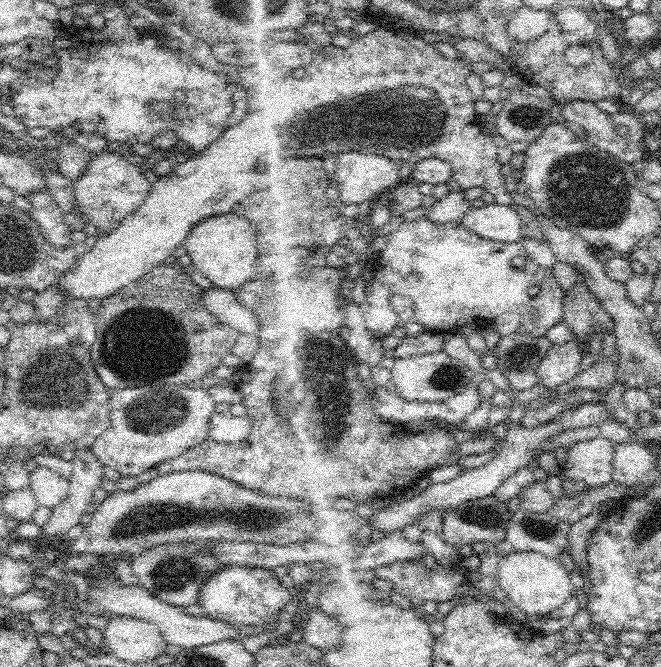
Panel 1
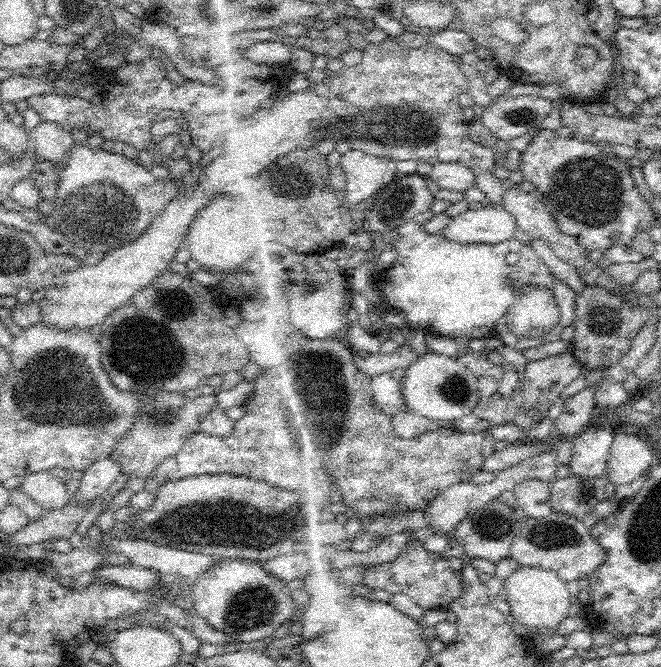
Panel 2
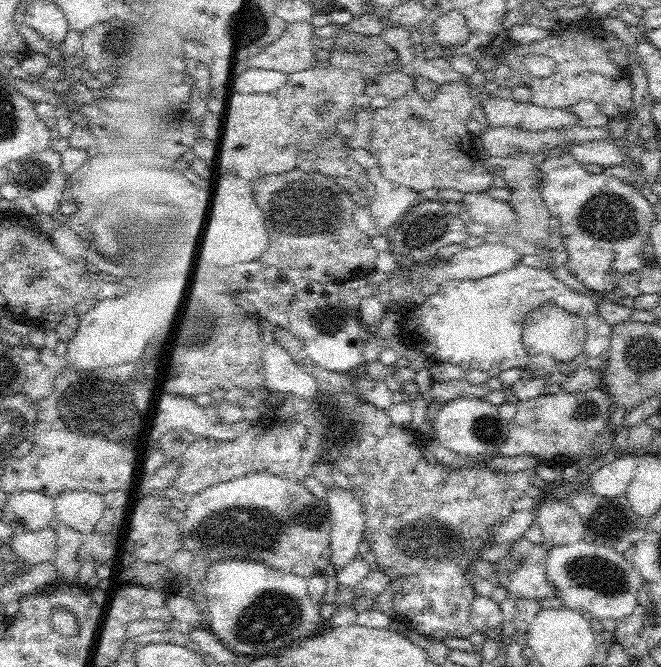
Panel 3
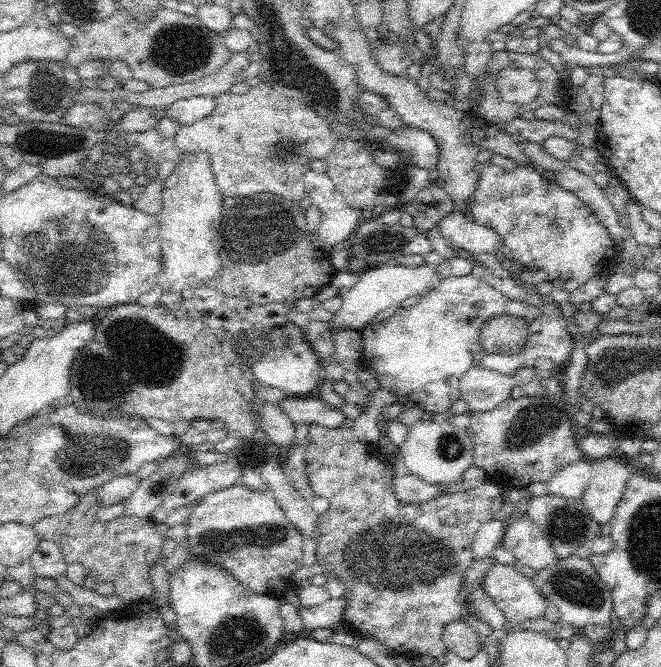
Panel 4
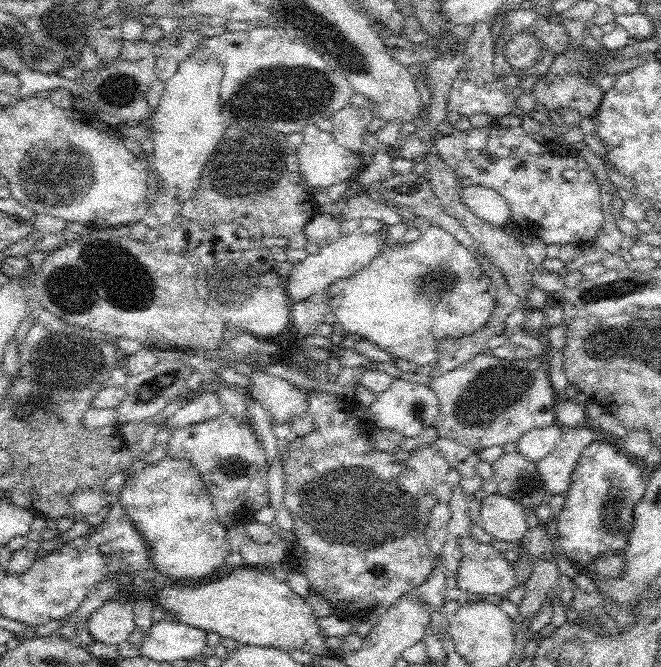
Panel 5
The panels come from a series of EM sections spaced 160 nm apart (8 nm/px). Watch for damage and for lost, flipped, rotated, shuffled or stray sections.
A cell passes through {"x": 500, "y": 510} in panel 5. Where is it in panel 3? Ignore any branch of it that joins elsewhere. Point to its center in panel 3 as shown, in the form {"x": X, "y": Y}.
{"x": 556, "y": 520}

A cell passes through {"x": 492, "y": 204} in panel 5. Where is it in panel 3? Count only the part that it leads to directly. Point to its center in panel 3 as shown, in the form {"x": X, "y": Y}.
{"x": 495, "y": 214}

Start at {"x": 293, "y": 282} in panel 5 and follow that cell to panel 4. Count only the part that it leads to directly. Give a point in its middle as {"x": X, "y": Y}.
{"x": 381, "y": 292}

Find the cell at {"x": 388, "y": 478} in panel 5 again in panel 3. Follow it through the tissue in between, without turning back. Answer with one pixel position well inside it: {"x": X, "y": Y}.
{"x": 427, "y": 529}

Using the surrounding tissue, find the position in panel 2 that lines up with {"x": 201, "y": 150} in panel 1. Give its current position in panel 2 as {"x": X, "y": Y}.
{"x": 202, "y": 153}

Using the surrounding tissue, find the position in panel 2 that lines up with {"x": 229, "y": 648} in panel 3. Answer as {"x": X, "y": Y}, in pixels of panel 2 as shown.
{"x": 211, "y": 639}

